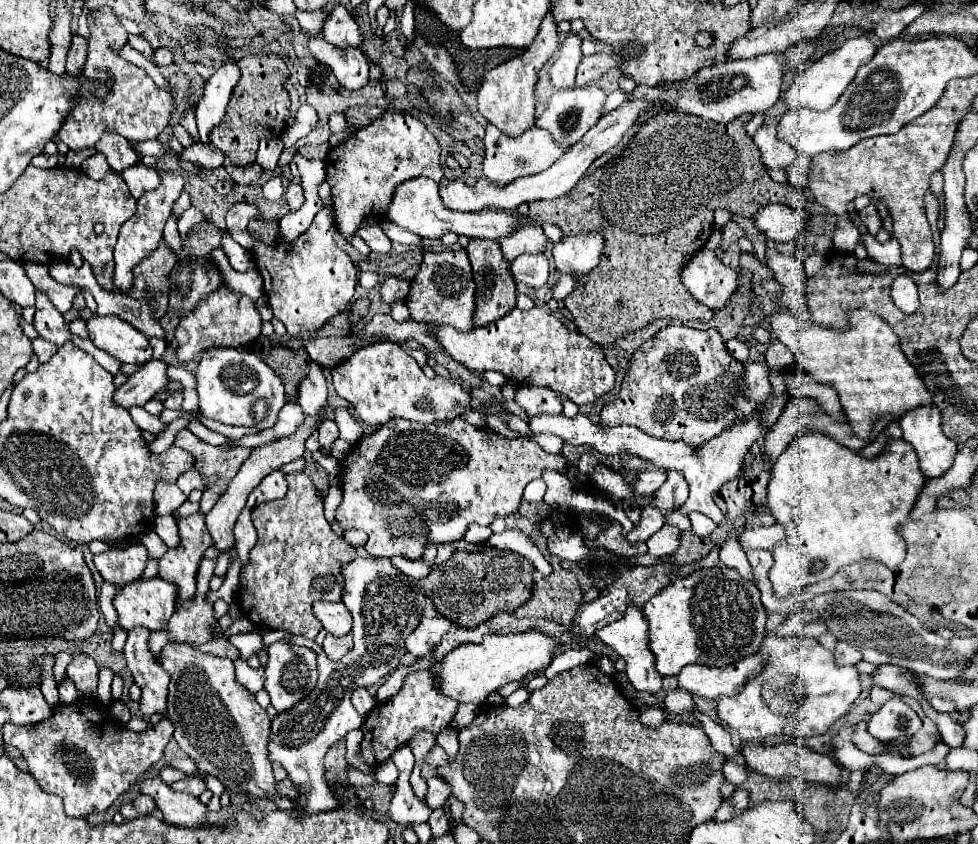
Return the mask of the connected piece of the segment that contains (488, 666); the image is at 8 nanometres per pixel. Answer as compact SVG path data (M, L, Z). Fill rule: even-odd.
M529 630L523 634L487 634L487 638L483 638L479 644L463 644L445 654L443 660L431 666L431 672L445 696L457 702L481 704L501 686L545 670L553 660L555 648L557 642L539 630Z

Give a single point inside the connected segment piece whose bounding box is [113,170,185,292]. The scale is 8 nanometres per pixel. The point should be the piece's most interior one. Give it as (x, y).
(141, 233)

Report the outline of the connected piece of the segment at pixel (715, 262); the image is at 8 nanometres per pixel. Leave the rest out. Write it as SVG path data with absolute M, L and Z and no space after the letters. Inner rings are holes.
M707 248L681 270L681 280L701 304L713 310L727 308L737 290L737 274Z

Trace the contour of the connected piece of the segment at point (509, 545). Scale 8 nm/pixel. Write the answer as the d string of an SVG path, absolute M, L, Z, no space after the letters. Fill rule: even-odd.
M505 530L505 532L501 532L501 534L491 536L484 544L493 546L493 548L510 550L521 554L523 558L527 558L527 560L535 566L535 570L537 570L543 578L547 578L547 576L553 572L551 564L545 560L545 556L539 552L539 548L537 548L523 532Z

